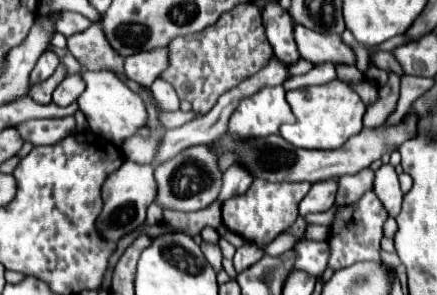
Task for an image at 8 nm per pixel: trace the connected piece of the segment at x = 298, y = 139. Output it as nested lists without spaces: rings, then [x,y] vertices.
[[[335,79],[335,83],[287,91],[287,101],[295,115],[295,123],[283,125],[279,129],[279,133],[285,141],[289,141],[295,147],[337,149],[349,137],[357,135],[363,129],[363,113],[367,107],[365,107],[365,103],[361,103],[361,97],[341,79]]]

